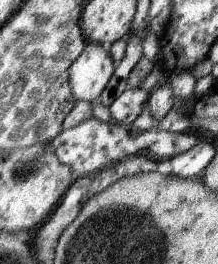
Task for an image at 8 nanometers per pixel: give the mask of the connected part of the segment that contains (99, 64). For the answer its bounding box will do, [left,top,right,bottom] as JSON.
[73,43,113,102]

